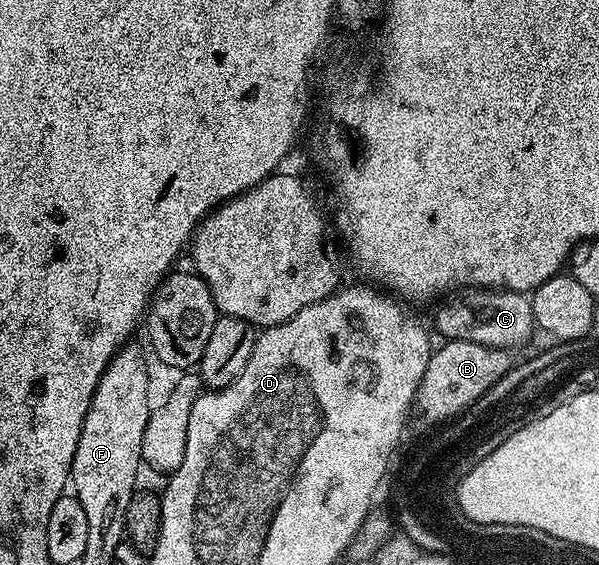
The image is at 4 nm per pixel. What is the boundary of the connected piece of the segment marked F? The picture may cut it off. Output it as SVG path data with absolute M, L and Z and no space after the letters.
M132 346L121 347L100 376L72 458L70 487L82 509L86 509L86 521L90 524L86 545L90 549L96 543L110 542L115 531L125 530L132 490L142 468L142 437L150 412L148 367L143 353Z

